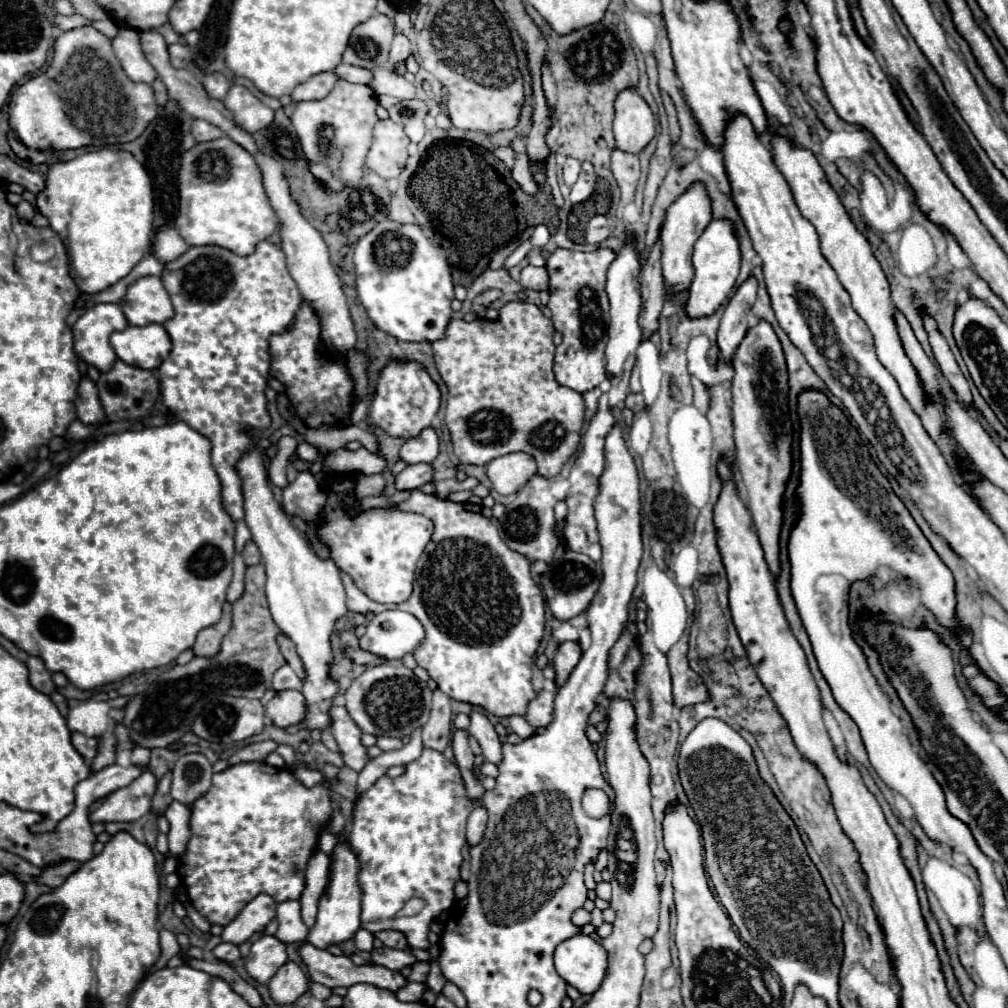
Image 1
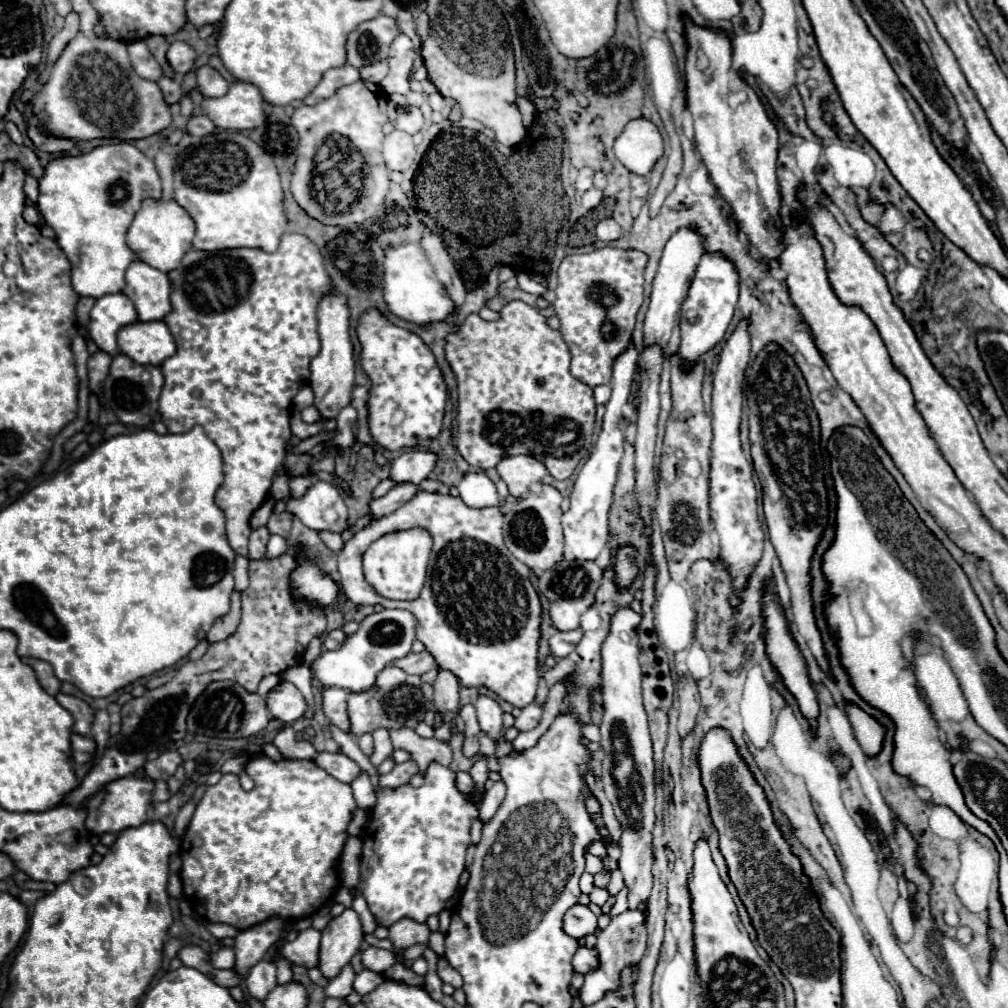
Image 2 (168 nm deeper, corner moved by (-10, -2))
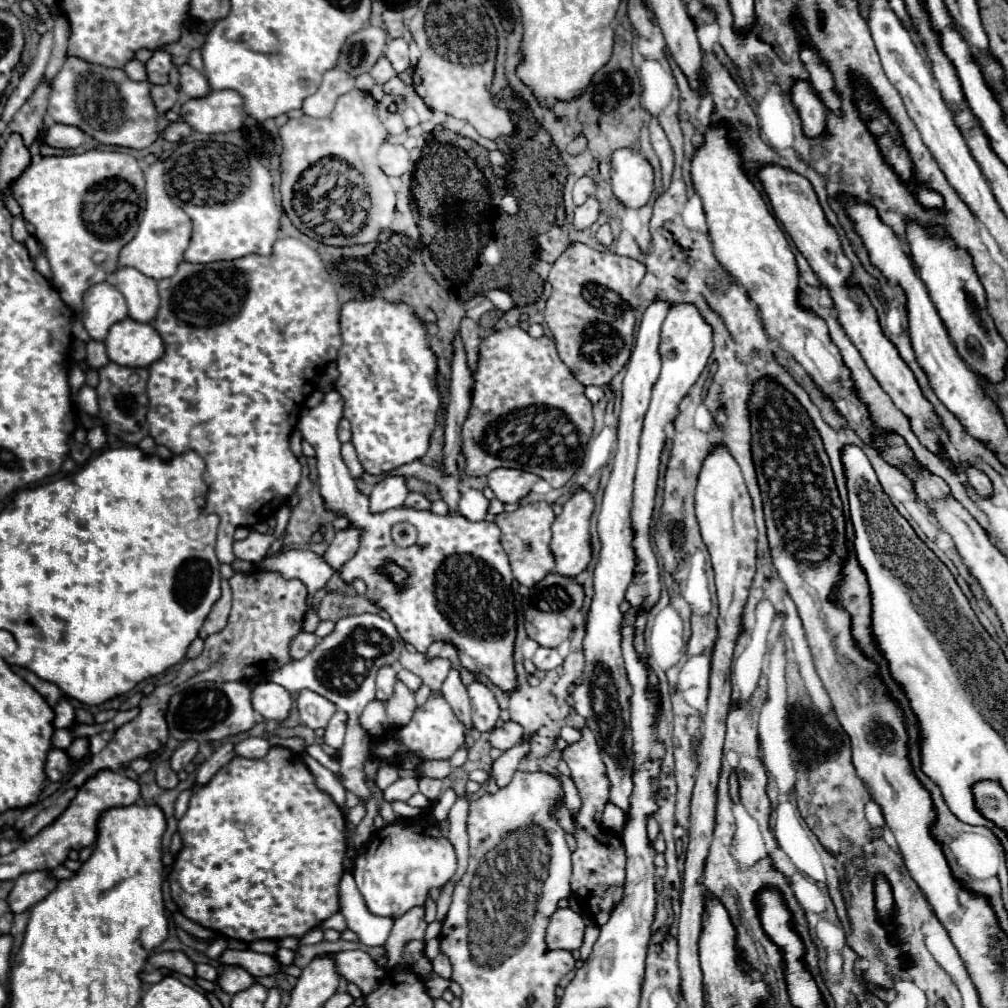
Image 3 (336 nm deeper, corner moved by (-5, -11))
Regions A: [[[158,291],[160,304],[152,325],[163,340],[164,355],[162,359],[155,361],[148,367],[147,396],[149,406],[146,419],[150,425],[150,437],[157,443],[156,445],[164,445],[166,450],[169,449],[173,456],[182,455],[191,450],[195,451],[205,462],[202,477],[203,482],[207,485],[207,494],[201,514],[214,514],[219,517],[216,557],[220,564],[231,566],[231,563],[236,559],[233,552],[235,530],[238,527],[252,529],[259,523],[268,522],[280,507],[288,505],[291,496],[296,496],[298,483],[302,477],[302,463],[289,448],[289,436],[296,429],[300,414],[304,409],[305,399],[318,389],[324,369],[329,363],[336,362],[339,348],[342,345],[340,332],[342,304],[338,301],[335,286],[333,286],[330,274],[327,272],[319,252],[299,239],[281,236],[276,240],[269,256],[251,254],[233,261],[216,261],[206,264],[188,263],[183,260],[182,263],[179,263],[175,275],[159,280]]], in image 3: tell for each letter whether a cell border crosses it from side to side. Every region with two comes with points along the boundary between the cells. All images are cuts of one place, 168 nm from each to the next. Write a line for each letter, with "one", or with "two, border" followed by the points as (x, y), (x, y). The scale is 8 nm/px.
A: one

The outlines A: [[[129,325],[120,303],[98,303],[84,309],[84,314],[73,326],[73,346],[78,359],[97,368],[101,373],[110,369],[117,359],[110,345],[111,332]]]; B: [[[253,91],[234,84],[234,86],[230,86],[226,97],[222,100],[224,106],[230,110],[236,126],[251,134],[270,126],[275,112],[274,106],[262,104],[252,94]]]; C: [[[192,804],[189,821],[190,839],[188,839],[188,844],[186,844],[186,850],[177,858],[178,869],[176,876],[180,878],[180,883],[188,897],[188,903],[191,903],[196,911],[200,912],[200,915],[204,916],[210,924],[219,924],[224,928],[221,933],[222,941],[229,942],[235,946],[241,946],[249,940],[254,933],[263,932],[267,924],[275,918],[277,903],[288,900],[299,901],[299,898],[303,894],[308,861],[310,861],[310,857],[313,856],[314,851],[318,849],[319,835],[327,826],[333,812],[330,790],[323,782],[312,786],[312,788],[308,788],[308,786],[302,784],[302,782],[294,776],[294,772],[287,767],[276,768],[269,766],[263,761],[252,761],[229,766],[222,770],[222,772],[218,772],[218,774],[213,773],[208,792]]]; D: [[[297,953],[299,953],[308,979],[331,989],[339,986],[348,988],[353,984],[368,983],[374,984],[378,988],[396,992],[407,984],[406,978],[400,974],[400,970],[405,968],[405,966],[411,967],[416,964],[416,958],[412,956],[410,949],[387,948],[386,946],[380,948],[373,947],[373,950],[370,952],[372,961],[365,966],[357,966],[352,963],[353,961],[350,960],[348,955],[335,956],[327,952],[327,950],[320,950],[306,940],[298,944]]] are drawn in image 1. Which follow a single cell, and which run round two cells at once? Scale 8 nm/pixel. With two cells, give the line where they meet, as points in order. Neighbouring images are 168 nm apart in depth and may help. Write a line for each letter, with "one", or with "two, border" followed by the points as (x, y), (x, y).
A: one
B: one
C: two, border (277, 902), (266, 893), (260, 893), (223, 927)
D: two, border (371, 963), (385, 967), (399, 972)

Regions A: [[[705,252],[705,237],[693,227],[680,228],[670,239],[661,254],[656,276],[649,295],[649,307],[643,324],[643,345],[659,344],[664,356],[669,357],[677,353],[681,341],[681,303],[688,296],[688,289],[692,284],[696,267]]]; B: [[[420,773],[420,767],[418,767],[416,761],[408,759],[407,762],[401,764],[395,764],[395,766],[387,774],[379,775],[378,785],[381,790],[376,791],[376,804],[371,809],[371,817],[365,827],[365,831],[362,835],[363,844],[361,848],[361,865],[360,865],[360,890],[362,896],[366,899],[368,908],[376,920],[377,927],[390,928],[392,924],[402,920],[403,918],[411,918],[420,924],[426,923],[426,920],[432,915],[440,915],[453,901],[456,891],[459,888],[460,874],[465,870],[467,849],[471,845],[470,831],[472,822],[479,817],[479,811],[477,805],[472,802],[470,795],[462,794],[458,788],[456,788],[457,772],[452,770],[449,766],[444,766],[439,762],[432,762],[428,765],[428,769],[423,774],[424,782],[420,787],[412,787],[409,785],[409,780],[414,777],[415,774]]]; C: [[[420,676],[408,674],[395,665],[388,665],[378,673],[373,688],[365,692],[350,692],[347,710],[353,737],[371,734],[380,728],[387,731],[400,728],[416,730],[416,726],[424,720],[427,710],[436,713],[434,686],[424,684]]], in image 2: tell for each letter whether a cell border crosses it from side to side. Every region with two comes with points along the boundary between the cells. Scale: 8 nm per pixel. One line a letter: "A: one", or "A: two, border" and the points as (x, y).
A: one
B: two, border (408, 784), (395, 787), (386, 786), (381, 789)
C: one

